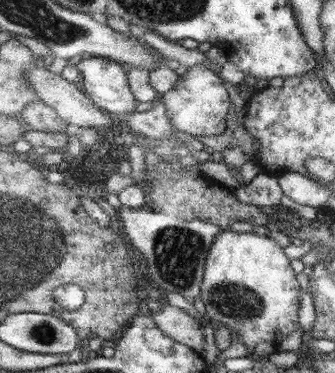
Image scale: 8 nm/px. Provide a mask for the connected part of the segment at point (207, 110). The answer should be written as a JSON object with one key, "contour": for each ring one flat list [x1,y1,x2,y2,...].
{"contour":[[205,65,189,68,181,75,177,85,160,95,160,98,167,104,168,116,174,129,181,133,198,138,202,135,221,135,227,129,231,97,225,89,225,80]]}

